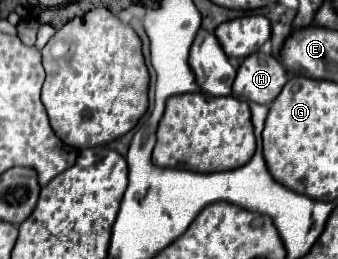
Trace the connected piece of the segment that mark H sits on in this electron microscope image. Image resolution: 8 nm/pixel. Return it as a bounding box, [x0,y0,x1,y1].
[232,51,288,105]

